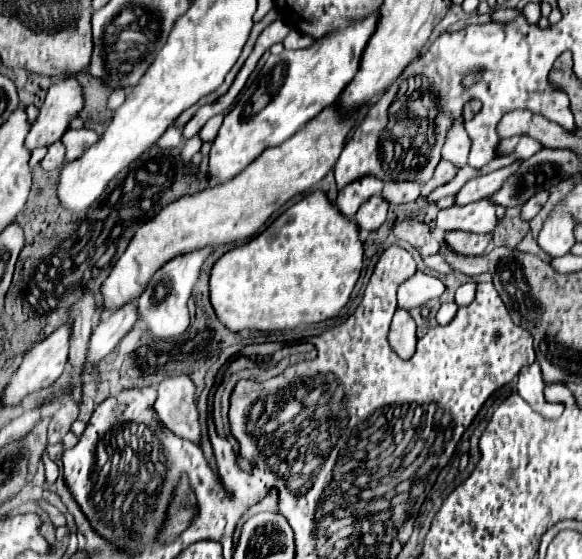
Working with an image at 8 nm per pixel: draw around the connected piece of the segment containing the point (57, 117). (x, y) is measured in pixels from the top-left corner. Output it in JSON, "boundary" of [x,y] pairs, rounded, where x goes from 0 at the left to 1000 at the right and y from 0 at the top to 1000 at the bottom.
{"boundary":[[[108,143],[84,157],[74,190],[67,193],[64,215],[53,222],[53,233],[43,247],[46,268],[67,261],[88,261],[108,243],[119,225],[119,215],[136,204],[143,193],[143,168],[132,143]]]}

